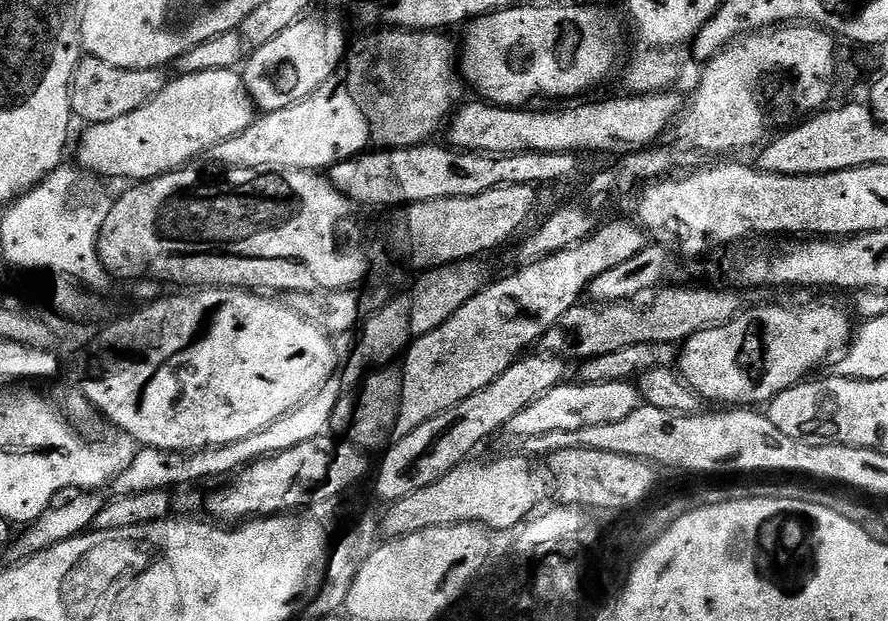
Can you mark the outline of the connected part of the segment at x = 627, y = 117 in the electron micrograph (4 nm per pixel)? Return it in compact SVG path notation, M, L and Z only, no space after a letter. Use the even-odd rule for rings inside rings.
M657 90L643 94L623 94L612 96L609 100L596 100L593 104L576 102L573 108L552 108L549 112L531 112L531 107L517 106L505 108L491 102L480 104L461 103L455 109L447 125L447 143L453 148L463 148L465 152L489 152L490 154L518 154L519 152L620 152L627 154L653 145L664 130L675 125L677 116L686 100L676 90Z

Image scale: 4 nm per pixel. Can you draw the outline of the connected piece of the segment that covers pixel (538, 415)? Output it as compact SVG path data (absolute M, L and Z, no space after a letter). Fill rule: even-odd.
M627 380L597 384L575 383L565 382L554 386L554 390L546 390L542 398L530 402L526 410L518 410L518 414L514 414L507 424L507 434L517 436L517 441L523 442L526 438L550 434L554 430L573 432L586 426L603 426L605 422L622 422L626 414L639 408L642 403L639 387Z

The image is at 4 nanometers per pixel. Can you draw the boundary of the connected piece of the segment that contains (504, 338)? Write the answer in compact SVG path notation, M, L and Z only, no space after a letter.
M635 219L629 220L612 220L609 224L604 224L596 233L585 235L582 242L578 242L574 246L570 246L564 250L552 252L548 256L543 256L541 260L534 260L525 263L524 268L517 270L513 276L508 276L505 280L500 280L497 284L481 287L480 292L474 298L470 298L470 302L466 302L458 309L455 314L446 322L442 322L442 326L438 326L430 334L426 334L422 338L418 338L409 348L397 359L395 362L389 363L387 366L381 367L379 370L373 371L359 385L360 397L356 400L356 409L352 412L352 404L348 398L342 398L336 407L335 419L341 420L342 423L348 424L352 420L352 425L349 426L347 435L351 437L355 443L361 446L369 446L368 444L380 444L391 441L393 437L401 437L410 434L410 430L418 430L418 426L422 426L422 422L426 422L430 418L434 418L434 414L438 414L442 410L446 410L450 406L454 406L460 400L470 398L470 394L474 394L478 390L482 390L486 386L490 386L490 382L494 382L497 378L505 372L511 364L515 364L521 356L529 351L531 344L535 345L546 334L546 330L550 330L550 326L554 326L554 322L558 322L558 318L562 318L562 314L566 314L566 310L570 310L575 304L581 303L583 294L591 285L594 278L598 278L598 274L606 274L606 270L614 270L614 266L622 266L622 262L630 262L630 258L634 258L642 251L643 248L649 247L650 236L645 229L641 228Z

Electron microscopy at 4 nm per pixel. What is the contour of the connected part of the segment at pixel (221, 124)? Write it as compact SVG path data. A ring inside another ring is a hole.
M237 69L202 70L198 74L177 75L169 79L167 86L154 99L146 102L146 106L130 110L130 114L122 114L122 118L114 118L114 122L87 125L80 136L80 149L76 156L80 159L78 164L81 169L101 177L121 176L127 182L153 180L156 176L165 176L177 168L191 165L195 161L192 159L207 148L208 151L215 149L217 144L226 142L226 138L234 138L234 134L246 130L257 115L252 95L246 90L243 75Z

